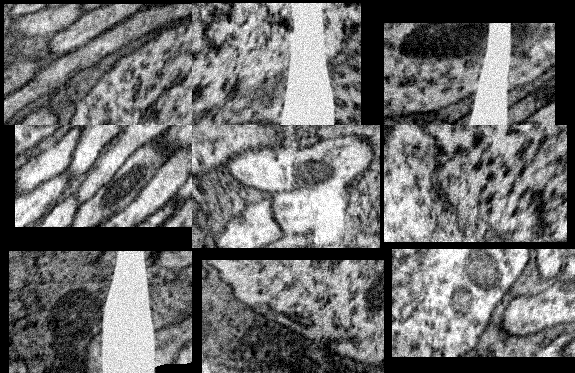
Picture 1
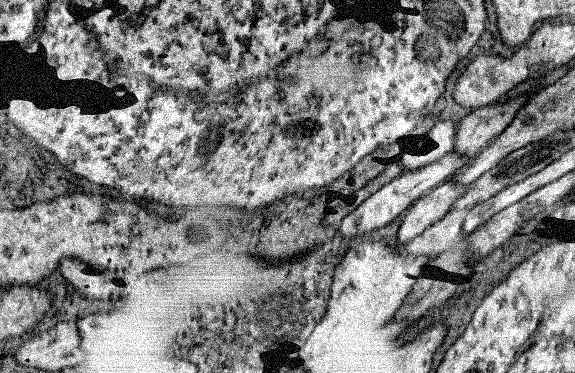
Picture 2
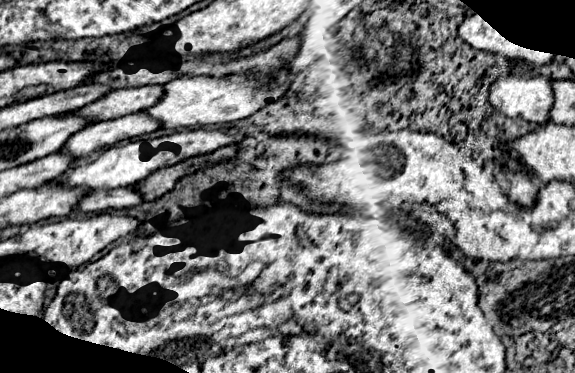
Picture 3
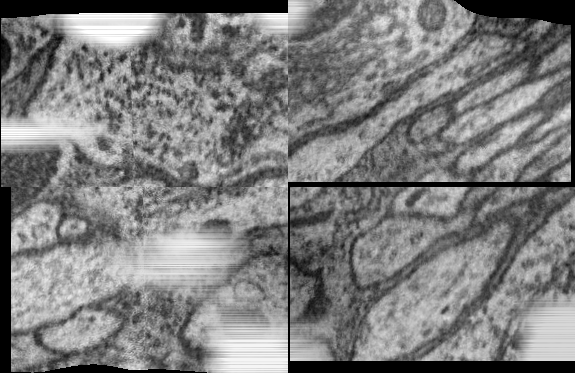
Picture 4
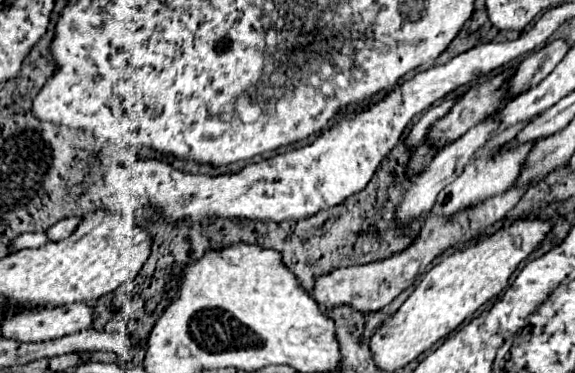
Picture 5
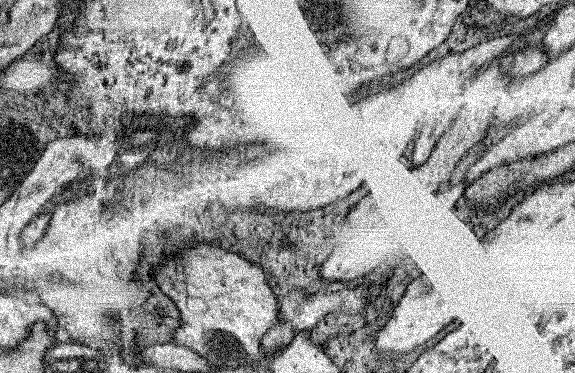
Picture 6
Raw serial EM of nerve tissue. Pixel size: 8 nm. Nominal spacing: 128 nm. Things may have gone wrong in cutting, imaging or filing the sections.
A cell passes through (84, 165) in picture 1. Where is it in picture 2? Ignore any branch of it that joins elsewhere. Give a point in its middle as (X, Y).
(475, 131)

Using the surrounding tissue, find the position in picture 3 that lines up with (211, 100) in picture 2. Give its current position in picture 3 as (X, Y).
(338, 308)

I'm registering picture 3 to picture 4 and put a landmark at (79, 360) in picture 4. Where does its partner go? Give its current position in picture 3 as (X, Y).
(549, 78)

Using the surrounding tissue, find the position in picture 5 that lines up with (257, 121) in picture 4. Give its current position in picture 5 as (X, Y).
(260, 101)

